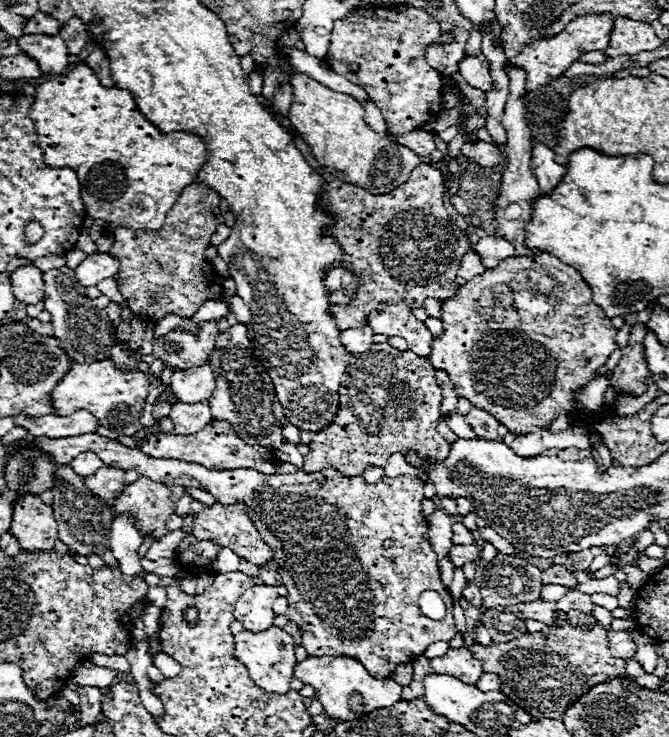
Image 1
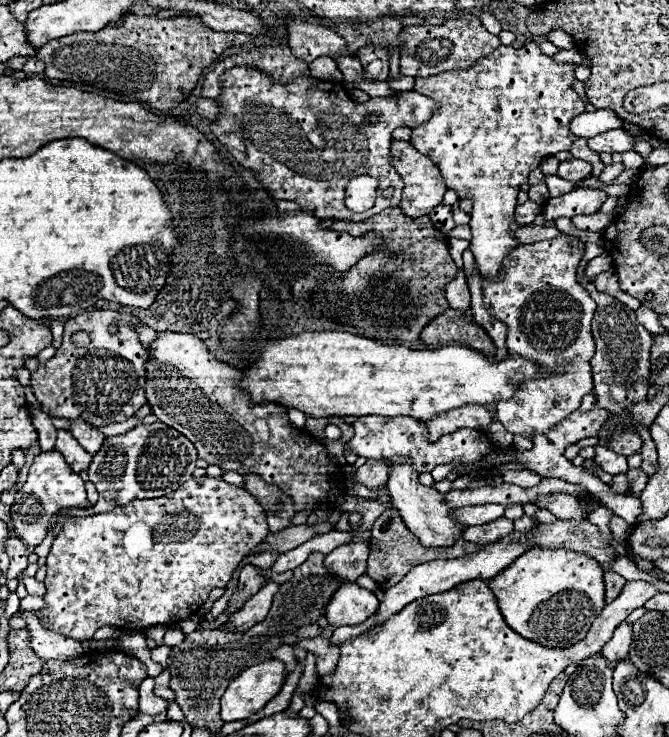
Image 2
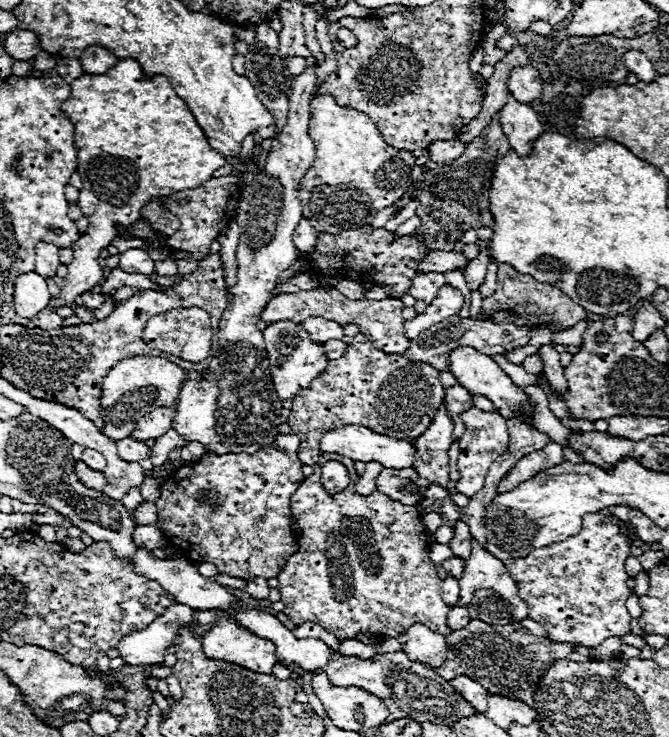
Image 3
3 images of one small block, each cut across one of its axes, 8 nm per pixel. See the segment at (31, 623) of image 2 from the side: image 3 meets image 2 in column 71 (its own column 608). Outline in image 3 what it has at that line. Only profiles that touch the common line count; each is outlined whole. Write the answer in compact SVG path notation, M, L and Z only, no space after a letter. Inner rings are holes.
M608 638L600 646L594 648L594 658L596 660L612 660L612 658L618 658L620 656L620 646L622 646L622 640L620 638Z

